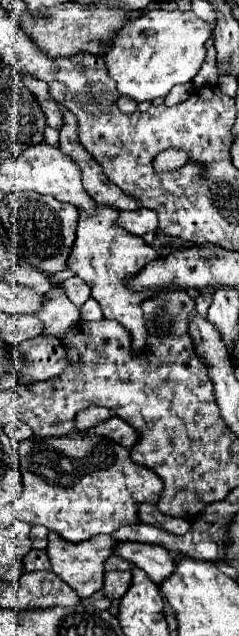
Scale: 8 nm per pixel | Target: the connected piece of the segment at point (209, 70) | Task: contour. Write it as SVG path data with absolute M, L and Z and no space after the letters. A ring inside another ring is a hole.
M214 30L212 36L206 42L206 60L198 72L198 76L194 76L194 86L216 86L218 84L218 72L216 72L216 50L214 50Z

